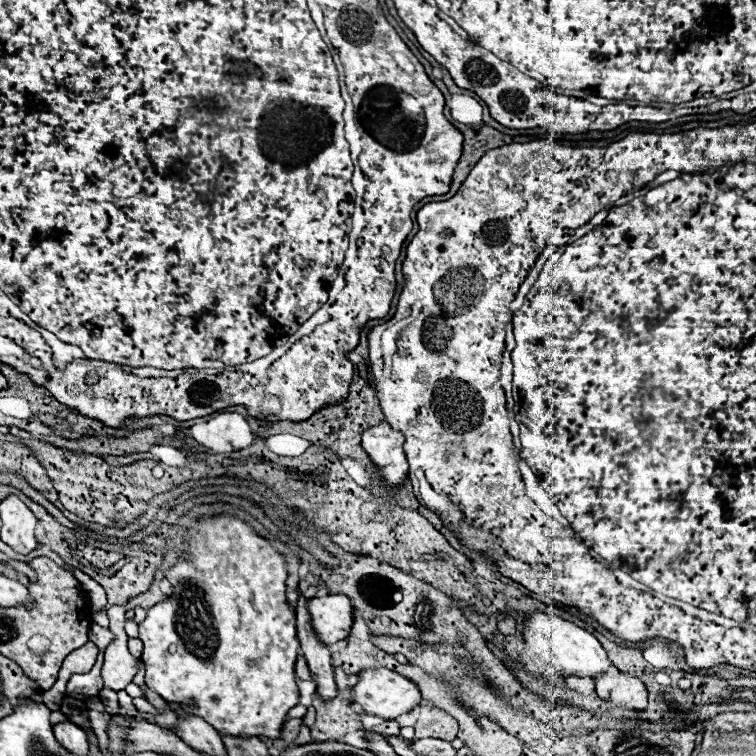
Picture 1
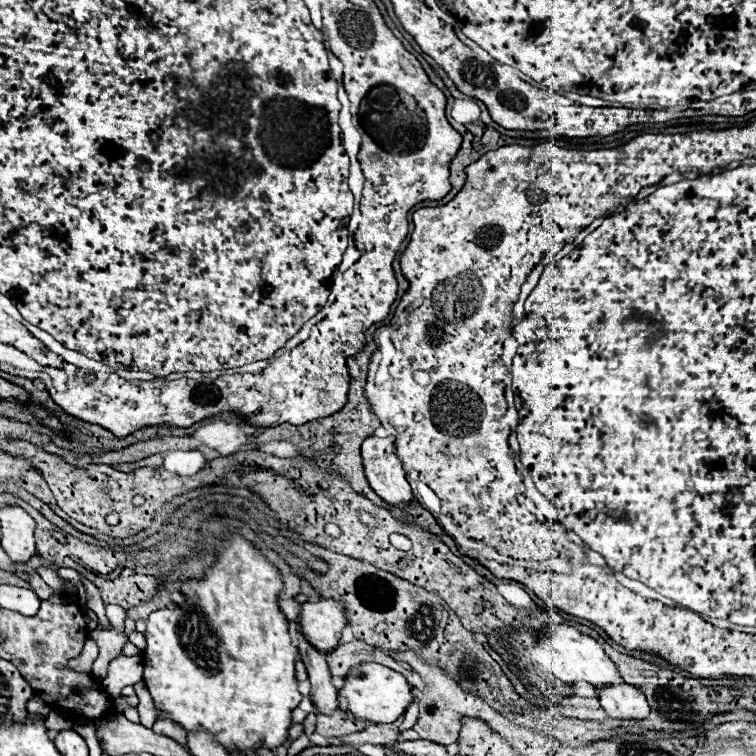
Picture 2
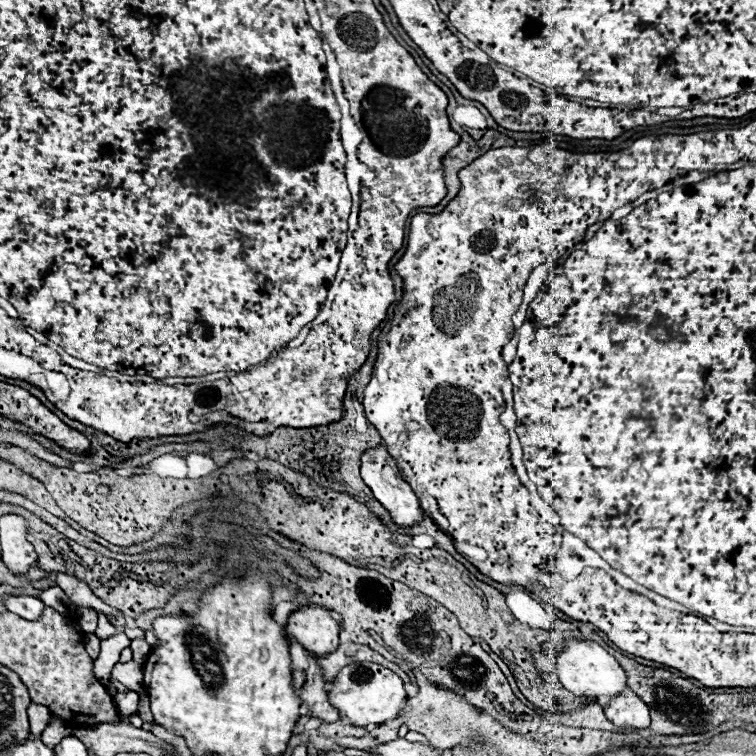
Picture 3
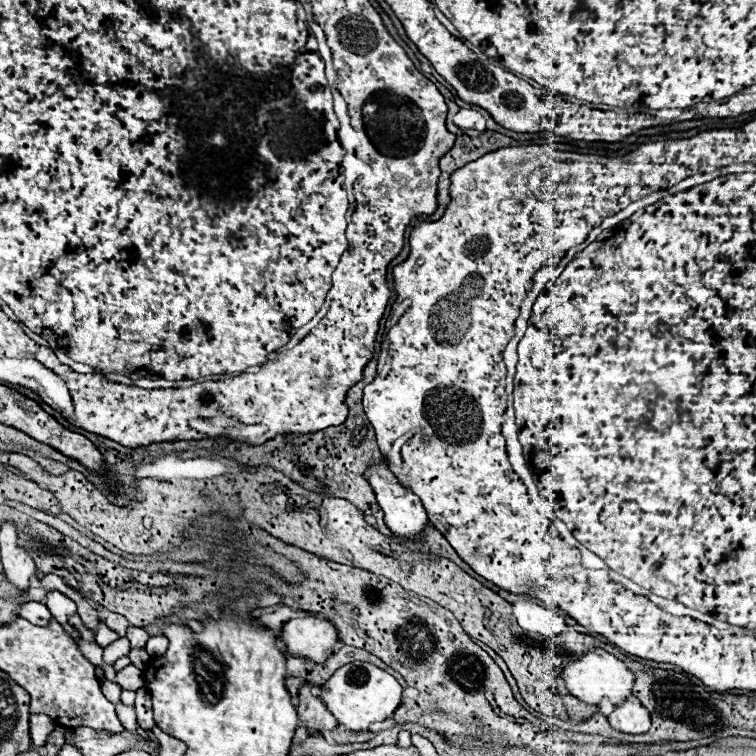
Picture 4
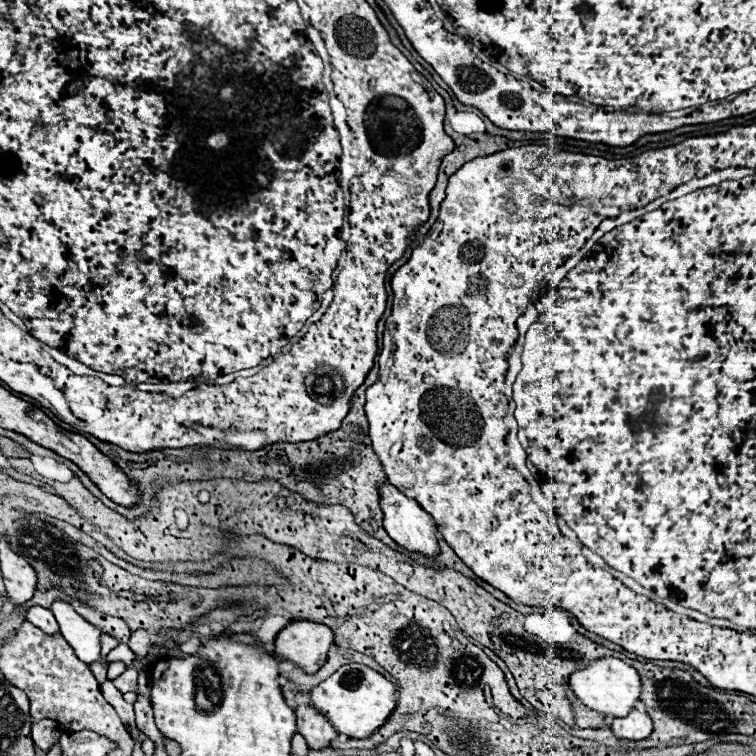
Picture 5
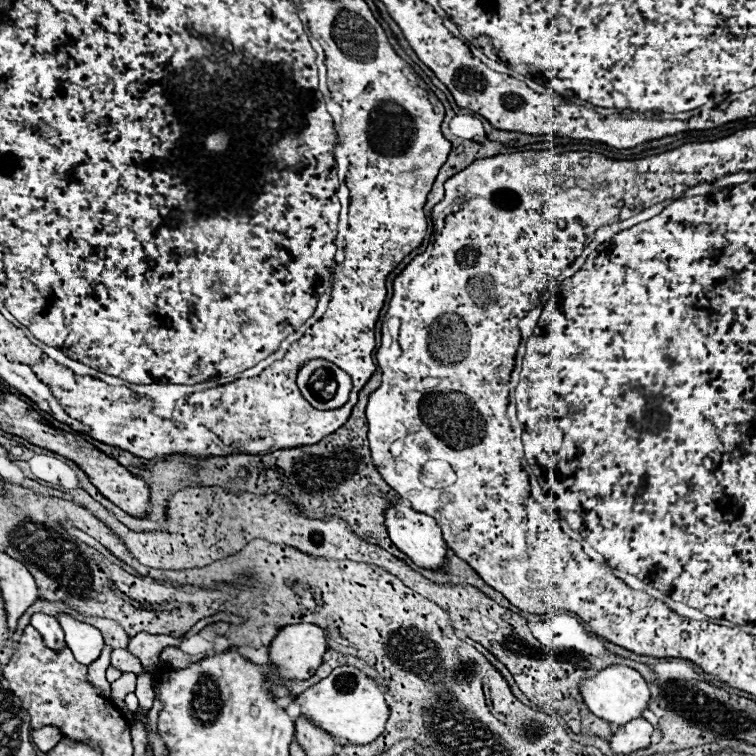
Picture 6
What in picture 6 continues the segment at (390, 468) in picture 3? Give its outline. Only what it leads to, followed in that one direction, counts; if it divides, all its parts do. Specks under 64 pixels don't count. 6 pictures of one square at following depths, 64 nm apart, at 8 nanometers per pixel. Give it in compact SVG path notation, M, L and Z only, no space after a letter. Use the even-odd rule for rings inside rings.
M396 500L392 504L388 504L386 508L386 528L388 528L388 536L392 538L392 542L408 554L408 558L422 568L430 568L430 570L440 570L446 564L446 542L442 540L442 532L440 526L436 524L436 520L432 520L430 516L416 512L414 508L410 508L410 504L406 500Z

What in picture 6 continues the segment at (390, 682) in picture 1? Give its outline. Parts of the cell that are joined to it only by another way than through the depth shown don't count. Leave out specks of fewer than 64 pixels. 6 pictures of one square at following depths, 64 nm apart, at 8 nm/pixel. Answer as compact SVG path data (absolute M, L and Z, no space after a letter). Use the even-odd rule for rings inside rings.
M356 666L336 668L328 678L302 692L298 700L300 712L330 732L338 744L370 744L376 736L382 734L390 712L384 700L384 686L372 676L366 676Z

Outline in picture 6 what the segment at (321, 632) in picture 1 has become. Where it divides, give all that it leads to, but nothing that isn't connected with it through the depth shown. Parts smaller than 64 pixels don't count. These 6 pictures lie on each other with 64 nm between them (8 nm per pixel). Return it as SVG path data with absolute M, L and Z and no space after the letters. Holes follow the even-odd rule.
M292 624L292 626L284 626L278 636L272 640L270 644L270 662L278 670L280 678L288 678L288 680L306 680L310 678L322 664L322 656L326 654L326 630L316 626L316 624Z

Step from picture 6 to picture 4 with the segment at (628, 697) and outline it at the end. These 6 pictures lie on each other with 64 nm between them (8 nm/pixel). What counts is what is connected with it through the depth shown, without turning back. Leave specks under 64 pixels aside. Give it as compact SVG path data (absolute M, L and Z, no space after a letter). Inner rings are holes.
M590 648L580 656L572 656L562 670L562 678L572 696L594 706L600 706L602 702L610 702L614 706L620 704L632 694L632 684L634 684L632 672L624 666L624 662L602 648Z

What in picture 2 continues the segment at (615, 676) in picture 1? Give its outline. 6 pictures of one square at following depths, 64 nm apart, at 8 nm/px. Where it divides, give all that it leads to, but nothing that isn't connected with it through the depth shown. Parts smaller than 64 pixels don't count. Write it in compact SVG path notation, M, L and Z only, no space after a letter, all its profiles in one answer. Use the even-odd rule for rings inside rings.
M610 684L600 688L598 692L602 708L608 712L612 718L634 718L642 720L648 716L650 706L646 702L646 696L642 694L640 688L632 684Z

